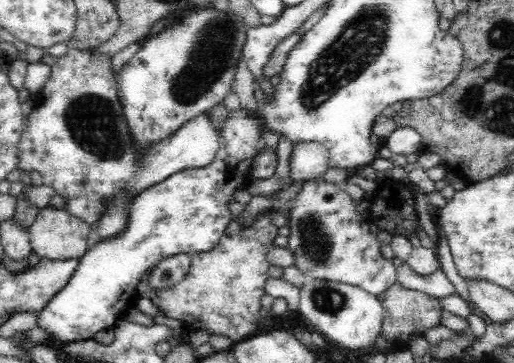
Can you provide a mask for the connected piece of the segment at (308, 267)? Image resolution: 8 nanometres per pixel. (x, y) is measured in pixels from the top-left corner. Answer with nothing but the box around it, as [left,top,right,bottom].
[287,178,398,296]

